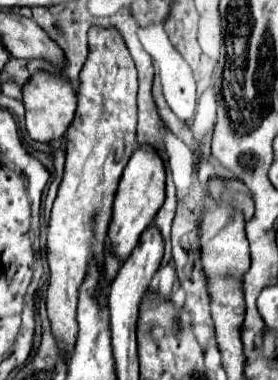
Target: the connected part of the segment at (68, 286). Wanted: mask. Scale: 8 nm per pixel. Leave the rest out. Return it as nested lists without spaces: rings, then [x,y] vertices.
[[[90,27],[88,31],[88,59],[80,71],[80,87],[78,87],[78,109],[72,119],[72,125],[66,131],[66,169],[64,179],[58,189],[58,197],[52,207],[52,217],[48,225],[48,265],[50,265],[50,287],[46,293],[46,309],[52,323],[52,333],[64,353],[70,357],[76,341],[76,303],[78,289],[86,277],[86,267],[92,257],[98,261],[104,255],[104,239],[112,215],[112,201],[122,177],[122,169],[126,167],[132,151],[136,149],[136,93],[138,79],[132,55],[124,45],[118,29],[112,27]]]

